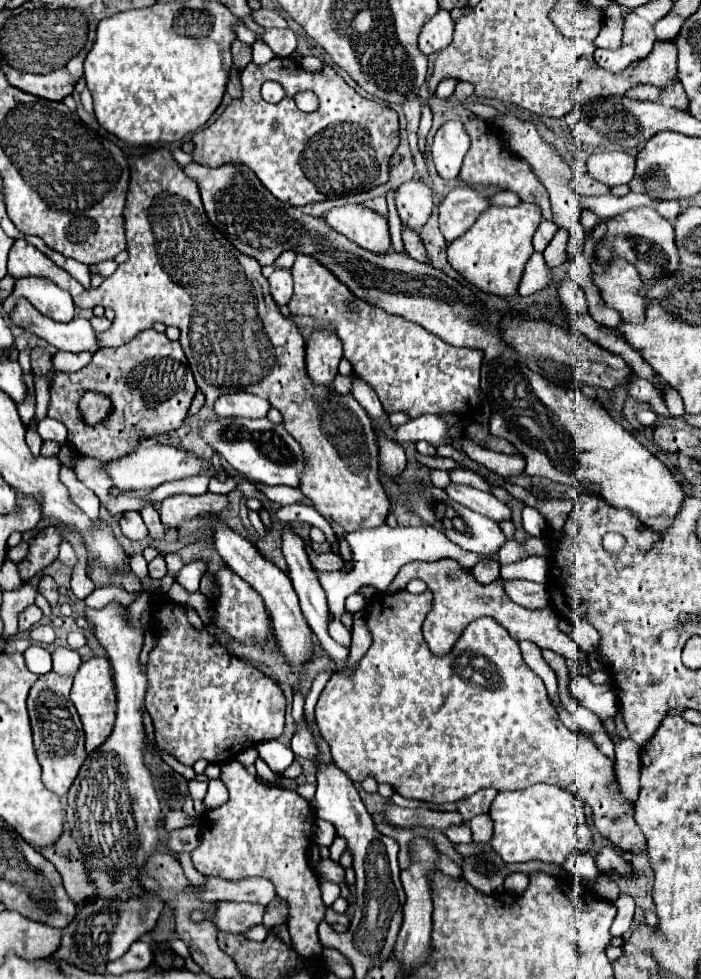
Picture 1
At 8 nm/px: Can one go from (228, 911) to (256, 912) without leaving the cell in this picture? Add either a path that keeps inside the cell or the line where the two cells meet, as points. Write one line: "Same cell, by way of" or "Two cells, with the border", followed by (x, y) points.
Same cell, by way of (242, 912)

